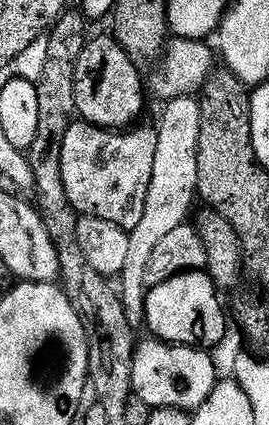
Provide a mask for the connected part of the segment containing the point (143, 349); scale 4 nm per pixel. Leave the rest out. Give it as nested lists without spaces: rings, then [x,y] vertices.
[[[139,340],[134,350],[131,387],[133,396],[156,409],[199,409],[212,395],[214,386],[220,380],[218,369],[214,366],[211,354],[205,349],[188,345],[167,345],[165,341]]]

